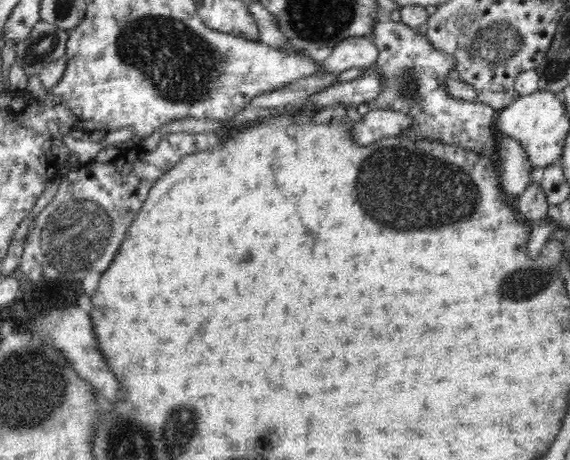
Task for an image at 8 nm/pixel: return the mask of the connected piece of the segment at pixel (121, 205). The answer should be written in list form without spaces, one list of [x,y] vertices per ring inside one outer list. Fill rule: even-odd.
[[[174,132],[172,134],[167,134],[166,136],[161,137],[158,146],[154,148],[154,150],[146,150],[145,148],[141,148],[140,146],[134,146],[129,148],[124,148],[118,152],[118,154],[109,162],[100,163],[94,160],[91,160],[88,163],[80,164],[79,166],[72,167],[67,171],[60,173],[60,182],[58,185],[58,190],[53,196],[51,202],[47,204],[32,220],[30,224],[30,229],[28,230],[27,235],[25,236],[24,244],[22,244],[23,252],[21,255],[20,262],[18,263],[18,268],[28,276],[28,280],[32,280],[32,282],[38,282],[39,280],[51,280],[52,278],[70,278],[70,282],[82,282],[83,278],[90,278],[90,272],[104,272],[108,266],[110,266],[110,262],[114,260],[115,254],[118,252],[119,246],[122,244],[124,237],[126,236],[126,230],[128,230],[128,226],[130,226],[130,222],[134,220],[136,214],[138,214],[138,210],[142,208],[143,202],[146,200],[146,196],[148,196],[148,192],[150,192],[151,186],[166,172],[166,170],[170,170],[174,164],[180,160],[180,158],[185,157],[189,154],[196,154],[202,151],[210,151],[214,149],[218,149],[220,145],[226,138],[219,133],[190,133],[190,132]]]

